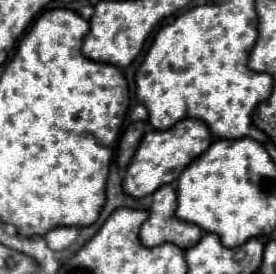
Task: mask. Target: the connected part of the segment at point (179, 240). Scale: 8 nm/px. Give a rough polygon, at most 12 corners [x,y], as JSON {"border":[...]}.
{"border":[[175,189],[153,193],[139,241],[189,249],[201,227],[175,217]]}

